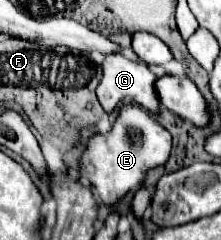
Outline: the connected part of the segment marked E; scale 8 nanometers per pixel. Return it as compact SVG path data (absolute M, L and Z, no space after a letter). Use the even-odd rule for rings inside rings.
M122 103L116 111L112 129L106 133L94 133L88 139L80 157L78 179L92 187L100 203L114 207L146 179L150 169L164 165L170 157L170 151L172 135L158 123L158 119L140 105ZM88 167L92 167L92 171L88 171Z

